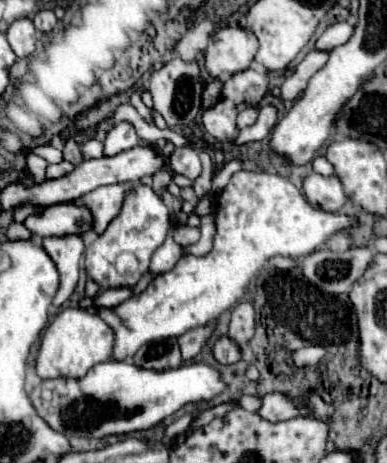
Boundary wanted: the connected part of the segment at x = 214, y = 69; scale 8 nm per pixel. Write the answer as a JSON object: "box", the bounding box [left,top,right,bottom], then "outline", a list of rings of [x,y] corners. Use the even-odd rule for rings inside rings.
{"box":[206,26,258,80],"outline":[[[240,26],[222,28],[208,40],[206,50],[206,72],[218,80],[220,76],[232,76],[250,68],[254,54],[258,50],[258,40],[242,30]]]}

